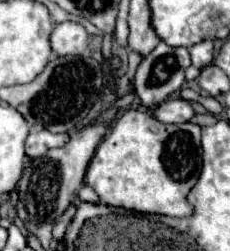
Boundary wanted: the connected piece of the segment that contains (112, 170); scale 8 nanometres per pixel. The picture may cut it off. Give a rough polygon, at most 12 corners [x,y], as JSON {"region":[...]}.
{"region":[[127,109],[85,183],[105,205],[187,217],[199,125]]}

